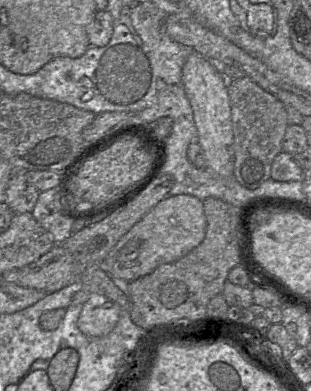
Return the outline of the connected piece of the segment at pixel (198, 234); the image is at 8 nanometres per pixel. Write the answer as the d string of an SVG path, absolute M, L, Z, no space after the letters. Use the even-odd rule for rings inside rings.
M186 194L175 196L168 195L119 239L100 265L102 265L104 270L115 279L132 282L142 276L152 273L162 264L175 262L187 255L203 241L205 233L206 218L203 209L203 201L197 197Z

